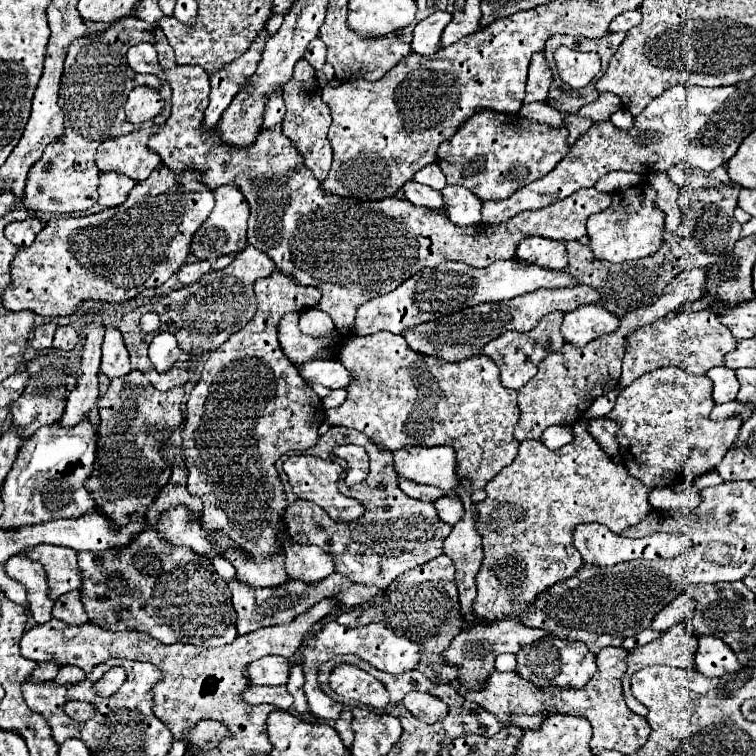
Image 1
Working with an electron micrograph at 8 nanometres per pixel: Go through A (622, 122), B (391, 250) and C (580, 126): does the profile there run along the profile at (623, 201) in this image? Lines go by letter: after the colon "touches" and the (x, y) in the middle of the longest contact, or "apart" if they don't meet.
A: apart
B: touches (596, 213)
C: apart

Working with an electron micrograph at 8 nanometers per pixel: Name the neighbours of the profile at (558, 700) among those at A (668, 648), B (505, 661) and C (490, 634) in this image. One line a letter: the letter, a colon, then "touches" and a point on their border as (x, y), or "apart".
A: touches (622, 690)
B: touches (505, 670)
C: touches (470, 687)

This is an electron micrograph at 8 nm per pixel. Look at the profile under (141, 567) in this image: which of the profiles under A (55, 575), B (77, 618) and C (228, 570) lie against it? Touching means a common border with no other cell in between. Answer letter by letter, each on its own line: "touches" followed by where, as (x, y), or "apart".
A: touches (80, 570)
B: touches (83, 606)
C: touches (217, 572)

